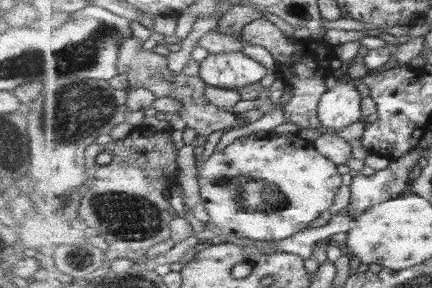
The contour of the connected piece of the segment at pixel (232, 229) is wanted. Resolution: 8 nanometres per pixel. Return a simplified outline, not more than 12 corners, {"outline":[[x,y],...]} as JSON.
{"outline":[[297,133],[240,137],[199,171],[210,225],[278,242],[342,185]]}

